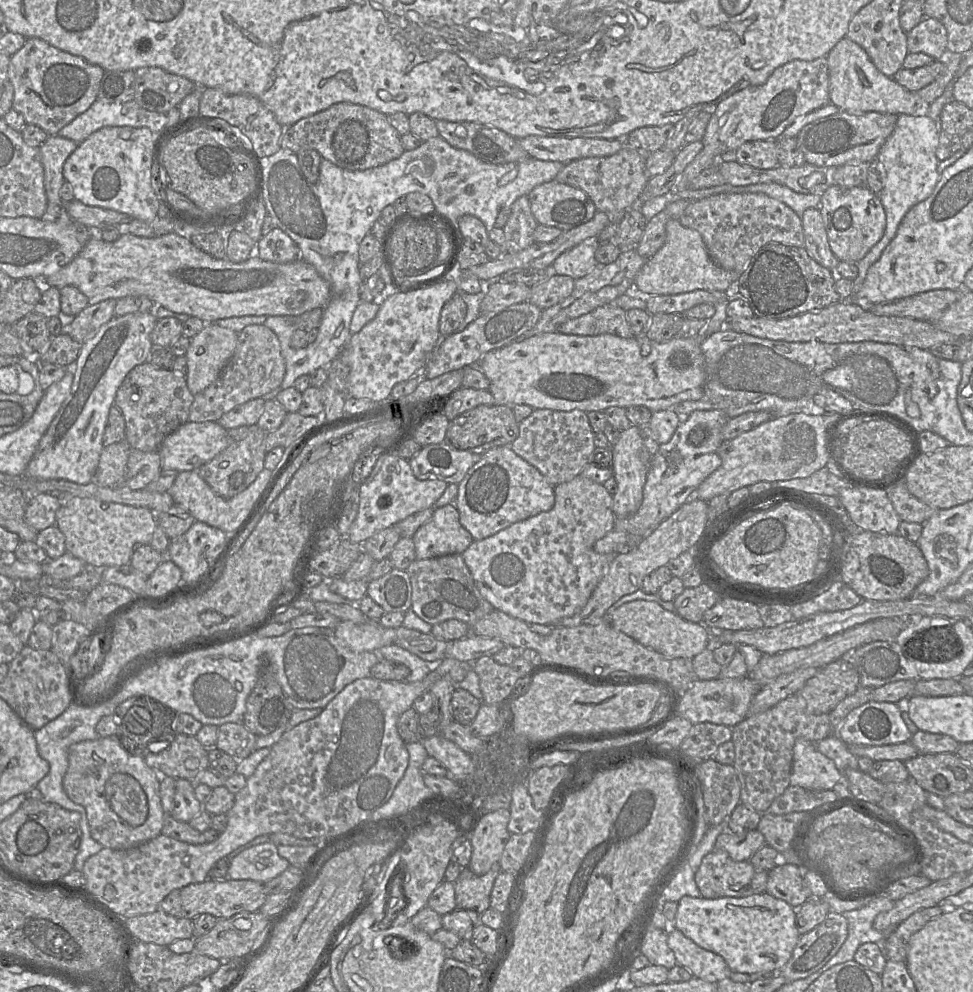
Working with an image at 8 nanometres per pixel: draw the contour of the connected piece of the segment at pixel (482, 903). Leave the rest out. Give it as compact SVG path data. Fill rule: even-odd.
M499 862L484 875L476 875L468 867L463 868L454 882L456 908L472 910L479 915L490 908L490 894L500 872Z

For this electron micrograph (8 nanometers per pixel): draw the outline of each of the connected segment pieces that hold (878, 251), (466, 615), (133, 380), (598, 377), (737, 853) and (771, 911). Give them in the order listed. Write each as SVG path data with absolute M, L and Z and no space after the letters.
M922 111L916 116L901 114L898 115L894 131L879 150L876 160L882 163L886 172L886 182L879 194L886 213L886 228L880 241L857 263L858 276L853 281L852 302L856 302L856 292L862 286L868 269L881 257L893 240L906 213L932 194L941 176L936 156L939 134L939 125L926 112Z
M462 554L416 559L406 572L412 588L411 609L420 619L431 625L456 619L471 626L495 610L476 587Z
M145 362L134 367L124 378L119 386L114 406L122 413L125 421L125 441L131 449L142 452L155 452L167 435L176 430L179 426L188 422L189 409L193 402L194 395L189 391L186 380L180 375L175 375L171 370L155 368Z
M558 332L543 333L530 338L516 340L511 344L502 348L490 351L484 354L476 365L490 382L488 391L494 398L494 405L497 406L516 406L527 405L535 409L550 409L555 411L572 411L580 410L585 413L592 411L604 411L609 407L628 408L631 406L645 406L652 412L660 410L673 409L677 404L684 401L700 400L704 396L704 356L701 351L698 338L678 338L673 337L670 340L662 343L650 342L650 352L647 356L641 354L640 341L633 338L621 338L612 334L601 334L595 336L580 336L561 334Z
M757 829L746 834L721 833L715 842L715 849L723 849L736 862L749 861L761 847L766 845L765 838Z
M766 892L716 899L683 896L673 922L669 923L701 948L722 956L731 971L749 975L779 972L800 938L795 908Z

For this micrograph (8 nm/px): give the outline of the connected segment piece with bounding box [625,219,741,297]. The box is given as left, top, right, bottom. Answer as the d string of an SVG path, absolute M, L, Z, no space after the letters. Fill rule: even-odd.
M671 219L666 224L664 245L643 265L634 285L625 294L631 297L674 295L694 290L731 292L741 273L725 270L711 260L702 236Z

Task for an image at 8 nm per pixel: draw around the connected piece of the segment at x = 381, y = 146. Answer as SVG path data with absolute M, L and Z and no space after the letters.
M355 103L333 104L325 110L302 118L291 126L284 128L280 140L280 147L282 149L289 149L294 153L302 149L314 149L322 158L346 170L366 170L381 166L399 158L405 151L401 143L401 136L395 128L392 127L387 115Z

